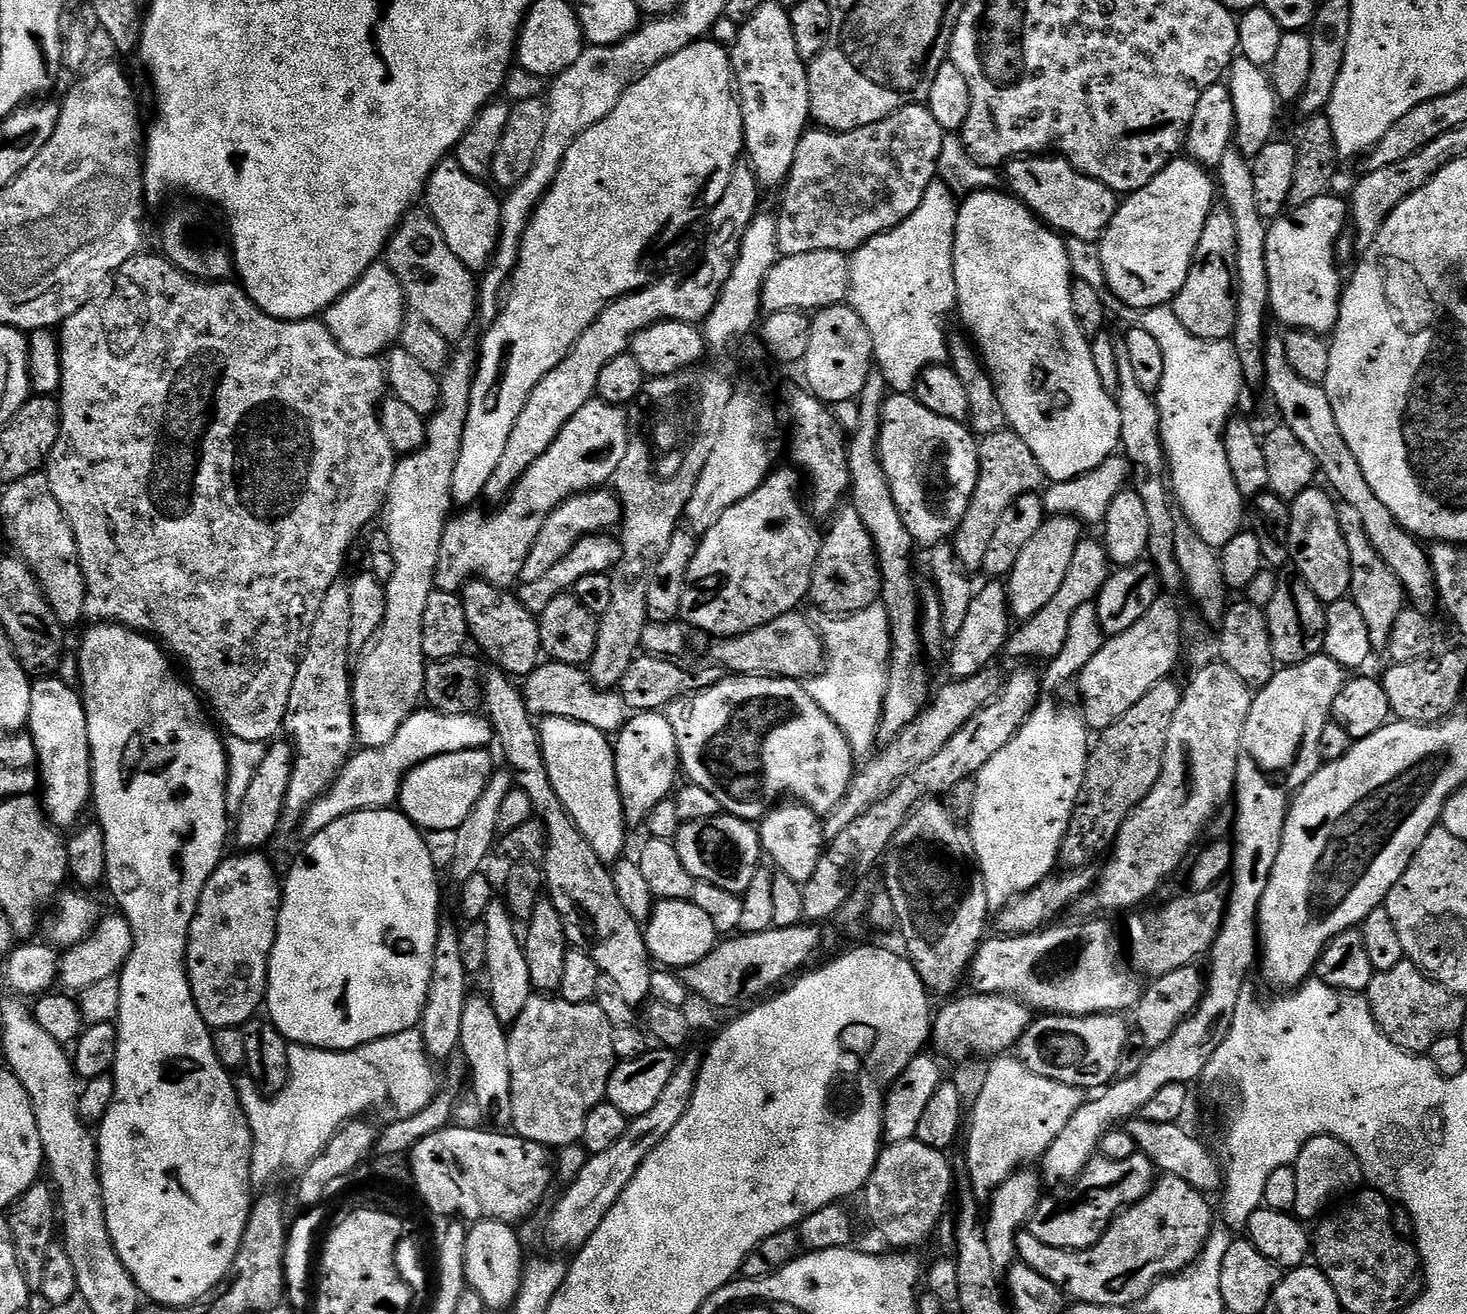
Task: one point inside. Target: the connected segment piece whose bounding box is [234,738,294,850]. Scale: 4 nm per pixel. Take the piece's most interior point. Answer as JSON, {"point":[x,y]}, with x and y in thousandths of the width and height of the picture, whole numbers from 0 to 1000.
{"point":[176,625]}

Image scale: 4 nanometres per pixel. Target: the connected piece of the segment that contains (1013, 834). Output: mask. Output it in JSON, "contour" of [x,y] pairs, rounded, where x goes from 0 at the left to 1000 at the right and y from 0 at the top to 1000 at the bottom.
{"contour":[[[714,528],[710,529],[694,559],[691,559],[691,562],[688,562],[688,565],[686,565],[686,568],[683,568],[683,571],[680,571],[680,574],[678,574],[678,577],[675,577],[675,580],[672,580],[672,583],[669,583],[668,588],[664,591],[665,607],[661,632],[674,692],[684,691],[688,683],[708,674],[708,671],[718,666],[721,660],[723,642],[735,610],[735,601],[738,601],[743,572],[743,555],[738,544],[731,539],[727,539],[724,533]]]}

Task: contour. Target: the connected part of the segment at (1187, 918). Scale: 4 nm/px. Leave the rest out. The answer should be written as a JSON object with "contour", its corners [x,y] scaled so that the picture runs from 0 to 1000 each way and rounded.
{"contour":[[[828,674],[819,679],[810,678],[810,682],[798,686],[794,691],[788,691],[781,697],[770,696],[772,698],[769,700],[769,715],[772,718],[774,739],[783,740],[783,744],[787,744],[809,734],[815,734],[820,725],[821,727],[825,725],[828,714],[830,714],[830,708],[834,701],[836,682],[831,677]]]}

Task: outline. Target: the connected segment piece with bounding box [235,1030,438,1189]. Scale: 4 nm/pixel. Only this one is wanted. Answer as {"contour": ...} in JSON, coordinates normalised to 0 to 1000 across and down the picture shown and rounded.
{"contour":[[[284,784],[269,787],[238,801],[223,801],[222,798],[199,795],[196,801],[196,825],[189,834],[181,834],[168,817],[160,823],[172,861],[172,900],[175,905],[181,903],[193,892],[207,893],[229,861],[237,853],[251,848],[248,846],[253,843],[264,842],[269,852],[278,852],[299,832],[298,811],[289,798],[289,789]]]}

